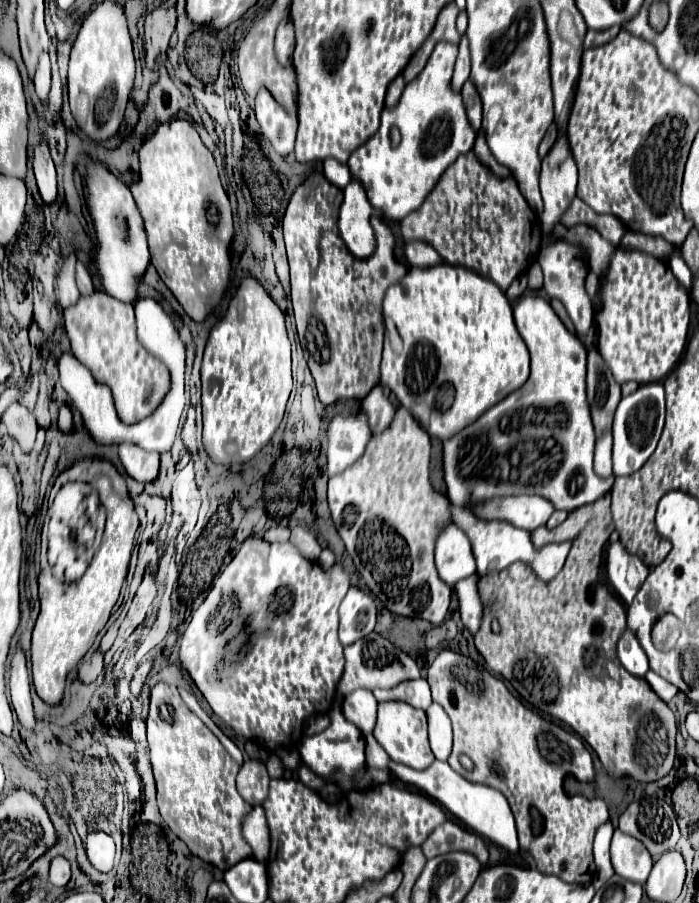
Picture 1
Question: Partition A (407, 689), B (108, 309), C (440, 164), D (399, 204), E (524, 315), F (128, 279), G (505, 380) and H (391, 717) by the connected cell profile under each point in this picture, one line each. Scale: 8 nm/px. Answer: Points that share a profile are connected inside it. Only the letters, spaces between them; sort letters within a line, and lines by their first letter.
A
B
C D
E
F
G
H

